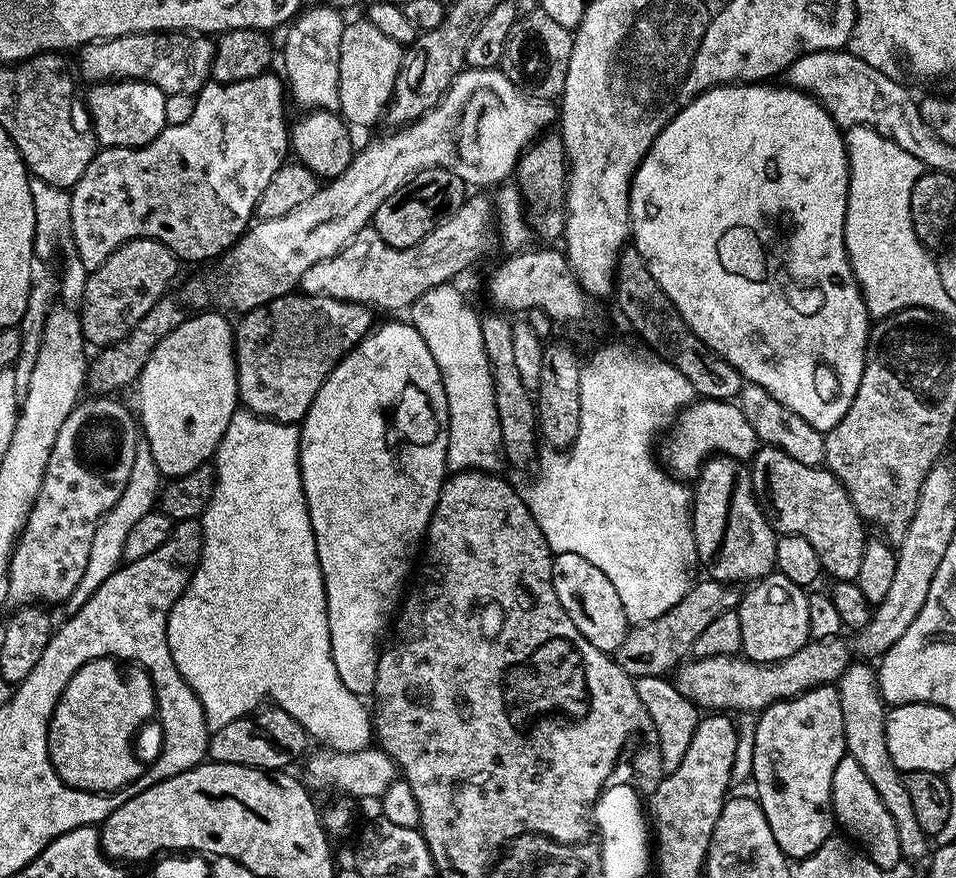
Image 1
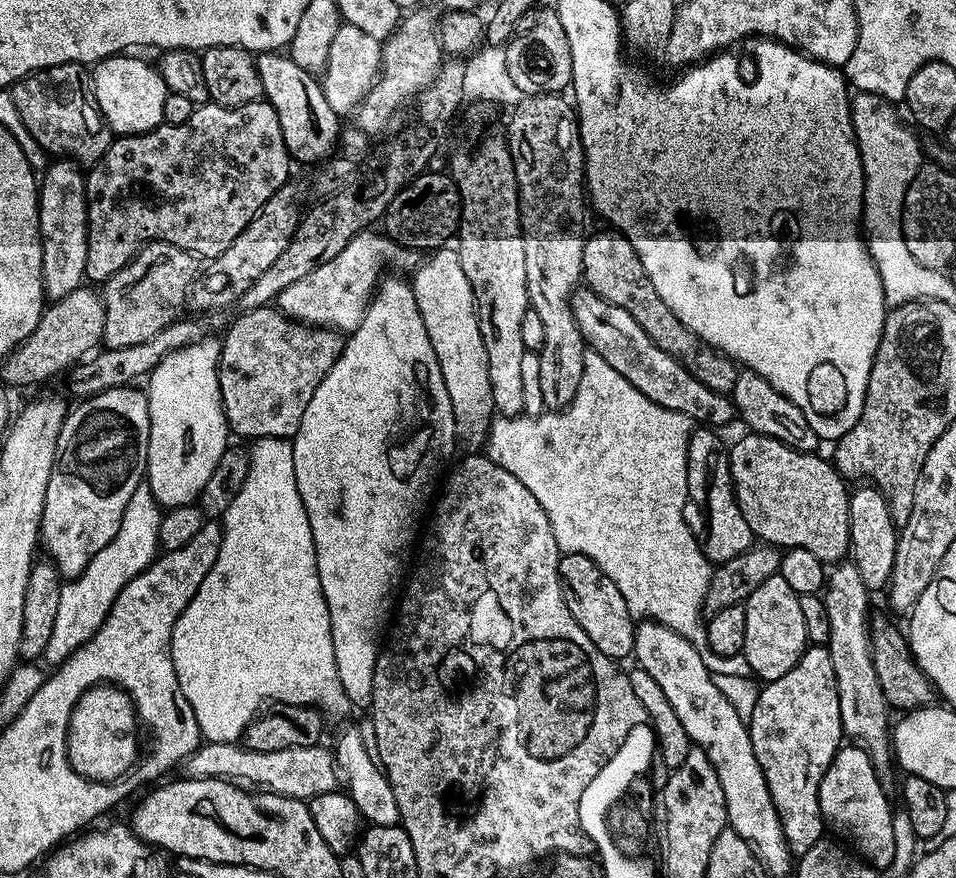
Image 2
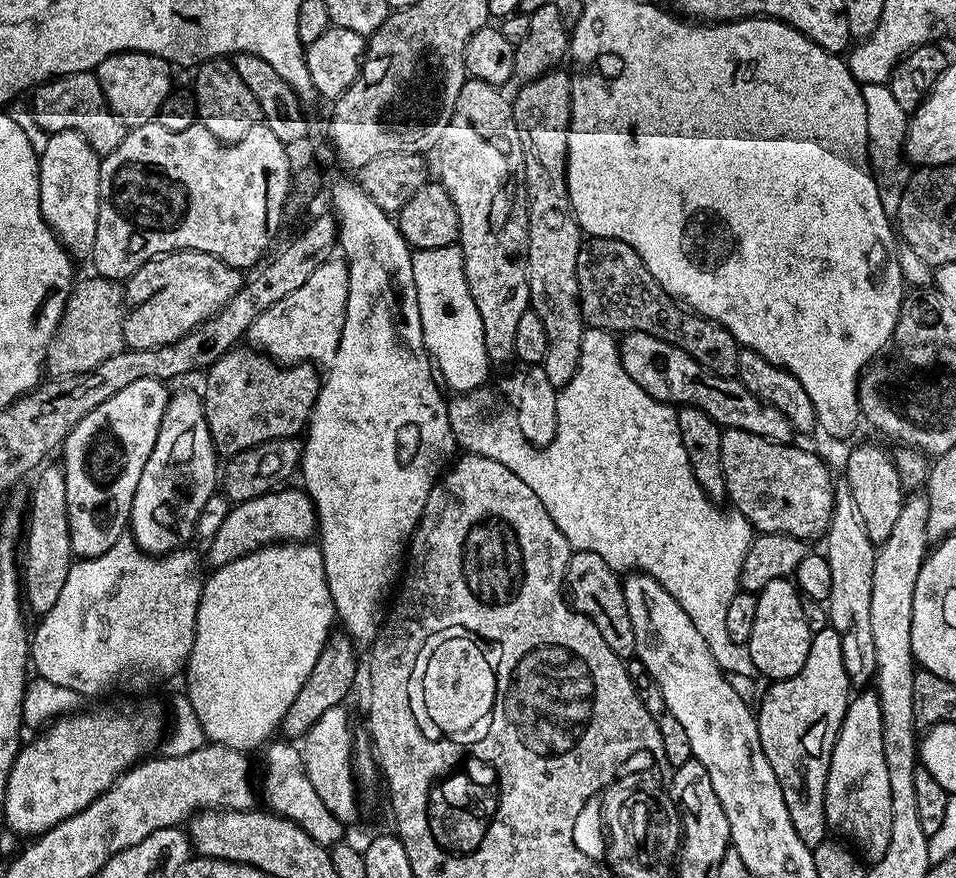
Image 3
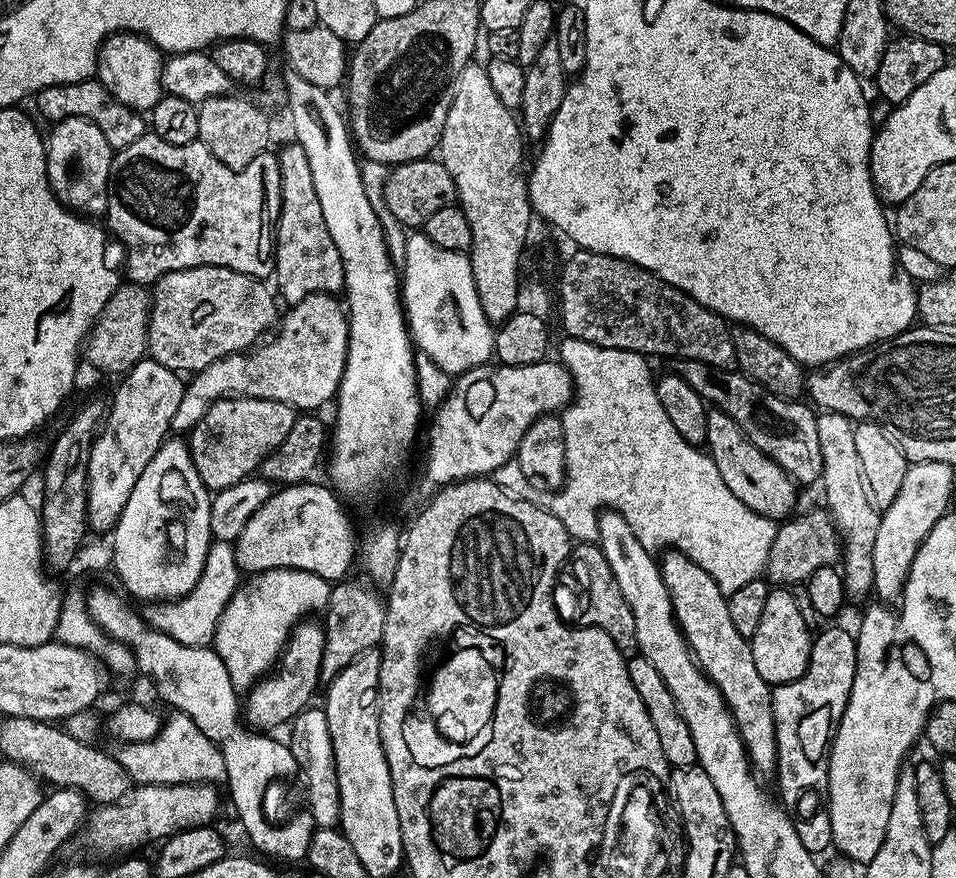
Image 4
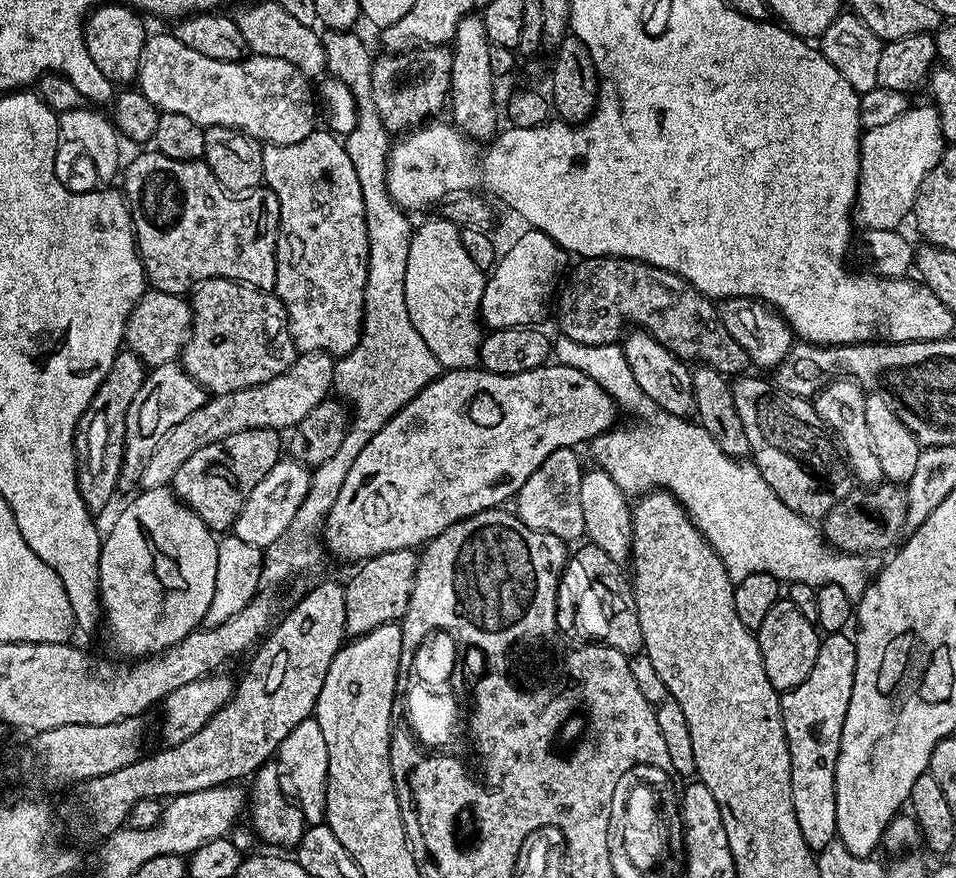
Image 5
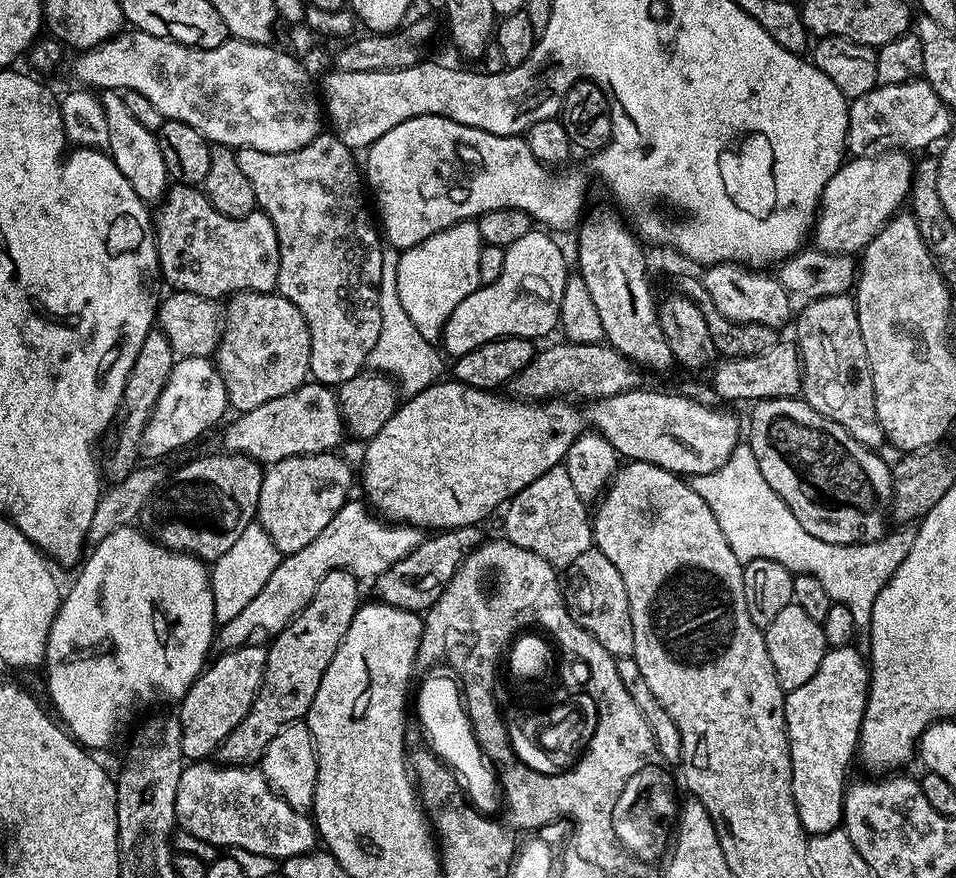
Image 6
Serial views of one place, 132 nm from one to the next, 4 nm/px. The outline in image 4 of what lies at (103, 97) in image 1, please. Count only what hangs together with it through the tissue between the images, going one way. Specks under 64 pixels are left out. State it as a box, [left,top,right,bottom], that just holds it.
[96,32,166,114]

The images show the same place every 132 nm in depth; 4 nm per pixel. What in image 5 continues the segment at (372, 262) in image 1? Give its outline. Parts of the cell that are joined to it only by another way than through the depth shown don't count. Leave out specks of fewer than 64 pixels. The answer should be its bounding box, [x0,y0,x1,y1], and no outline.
[139,352,333,488]

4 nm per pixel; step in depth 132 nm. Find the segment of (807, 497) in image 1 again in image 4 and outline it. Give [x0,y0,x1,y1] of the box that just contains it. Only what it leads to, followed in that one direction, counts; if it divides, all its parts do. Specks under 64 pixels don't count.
[706,408,797,522]

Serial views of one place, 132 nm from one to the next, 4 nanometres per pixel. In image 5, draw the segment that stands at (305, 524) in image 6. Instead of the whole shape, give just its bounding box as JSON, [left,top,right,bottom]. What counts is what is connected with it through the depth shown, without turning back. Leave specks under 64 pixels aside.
[231,458,311,550]

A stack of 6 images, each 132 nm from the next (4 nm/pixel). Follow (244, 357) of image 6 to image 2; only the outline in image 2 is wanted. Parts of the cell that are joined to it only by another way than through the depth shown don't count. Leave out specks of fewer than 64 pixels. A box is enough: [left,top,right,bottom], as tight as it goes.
[102,240,198,348]

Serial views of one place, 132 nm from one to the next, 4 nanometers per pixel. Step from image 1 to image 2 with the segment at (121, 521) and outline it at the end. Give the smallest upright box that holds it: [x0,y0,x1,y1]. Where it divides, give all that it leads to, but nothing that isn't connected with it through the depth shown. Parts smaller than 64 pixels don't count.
[43,482,161,666]

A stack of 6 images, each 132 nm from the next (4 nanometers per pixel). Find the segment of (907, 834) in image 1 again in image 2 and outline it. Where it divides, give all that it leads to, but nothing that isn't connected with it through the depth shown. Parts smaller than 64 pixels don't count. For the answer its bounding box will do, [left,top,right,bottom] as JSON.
[822,562,898,794]

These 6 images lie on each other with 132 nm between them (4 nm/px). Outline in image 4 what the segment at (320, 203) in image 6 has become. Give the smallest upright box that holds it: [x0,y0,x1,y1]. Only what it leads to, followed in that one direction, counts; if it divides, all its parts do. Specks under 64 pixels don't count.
[274,142,344,305]

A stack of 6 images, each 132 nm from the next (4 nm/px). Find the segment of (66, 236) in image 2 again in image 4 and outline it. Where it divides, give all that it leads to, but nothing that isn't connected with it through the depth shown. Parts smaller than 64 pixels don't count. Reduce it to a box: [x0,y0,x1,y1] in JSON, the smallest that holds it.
[46,118,114,218]

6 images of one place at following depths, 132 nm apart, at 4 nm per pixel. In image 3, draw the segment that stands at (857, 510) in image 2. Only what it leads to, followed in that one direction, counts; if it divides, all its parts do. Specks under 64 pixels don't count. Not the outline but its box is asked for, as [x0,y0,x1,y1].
[844,444,906,545]

